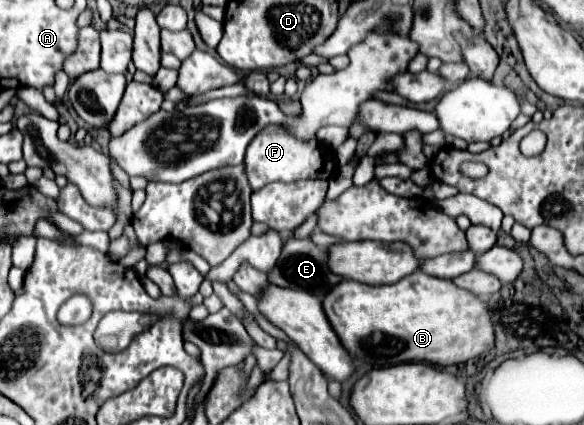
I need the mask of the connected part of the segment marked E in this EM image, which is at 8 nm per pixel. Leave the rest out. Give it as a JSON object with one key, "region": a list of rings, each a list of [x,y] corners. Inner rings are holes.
{"region":[[[289,238],[283,246],[281,258],[277,262],[277,266],[269,272],[269,280],[271,284],[279,286],[279,288],[293,288],[293,290],[305,290],[313,296],[317,296],[319,300],[325,298],[327,290],[335,288],[339,284],[339,276],[333,274],[327,266],[327,256],[329,252],[325,248],[319,248],[317,244],[313,244],[309,238],[301,240],[301,238]]]}

